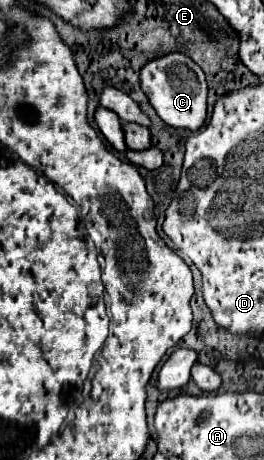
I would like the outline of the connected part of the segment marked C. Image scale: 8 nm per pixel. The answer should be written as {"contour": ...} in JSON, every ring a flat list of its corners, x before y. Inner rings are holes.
{"contour":[[180,52,164,54,156,60,150,60,140,70,140,86,146,92,150,104,158,112,158,116,174,126,174,128,186,128,186,130,198,130,206,120,206,78,202,68]]}

